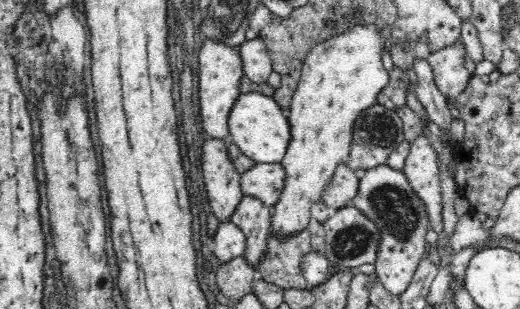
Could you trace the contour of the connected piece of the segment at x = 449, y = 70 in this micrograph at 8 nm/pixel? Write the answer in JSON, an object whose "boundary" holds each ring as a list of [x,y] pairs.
{"boundary":[[[458,37],[452,45],[431,52],[427,57],[433,69],[436,85],[444,97],[455,98],[462,93],[472,76],[464,66],[467,45],[466,38]]]}

